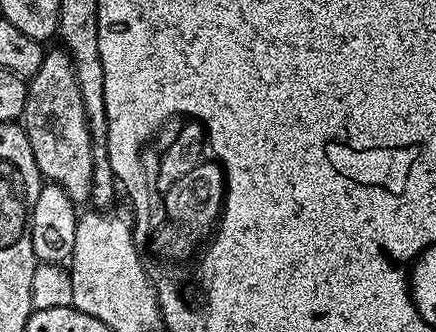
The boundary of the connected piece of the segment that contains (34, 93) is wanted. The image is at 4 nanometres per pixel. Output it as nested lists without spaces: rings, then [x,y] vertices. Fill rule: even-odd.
[[[56,47],[52,53],[51,50],[44,52],[37,75],[27,81],[27,98],[21,124],[27,133],[29,147],[33,147],[33,159],[37,159],[40,178],[61,186],[72,201],[86,202],[91,196],[93,147],[85,103],[81,99],[79,77],[66,49]]]

